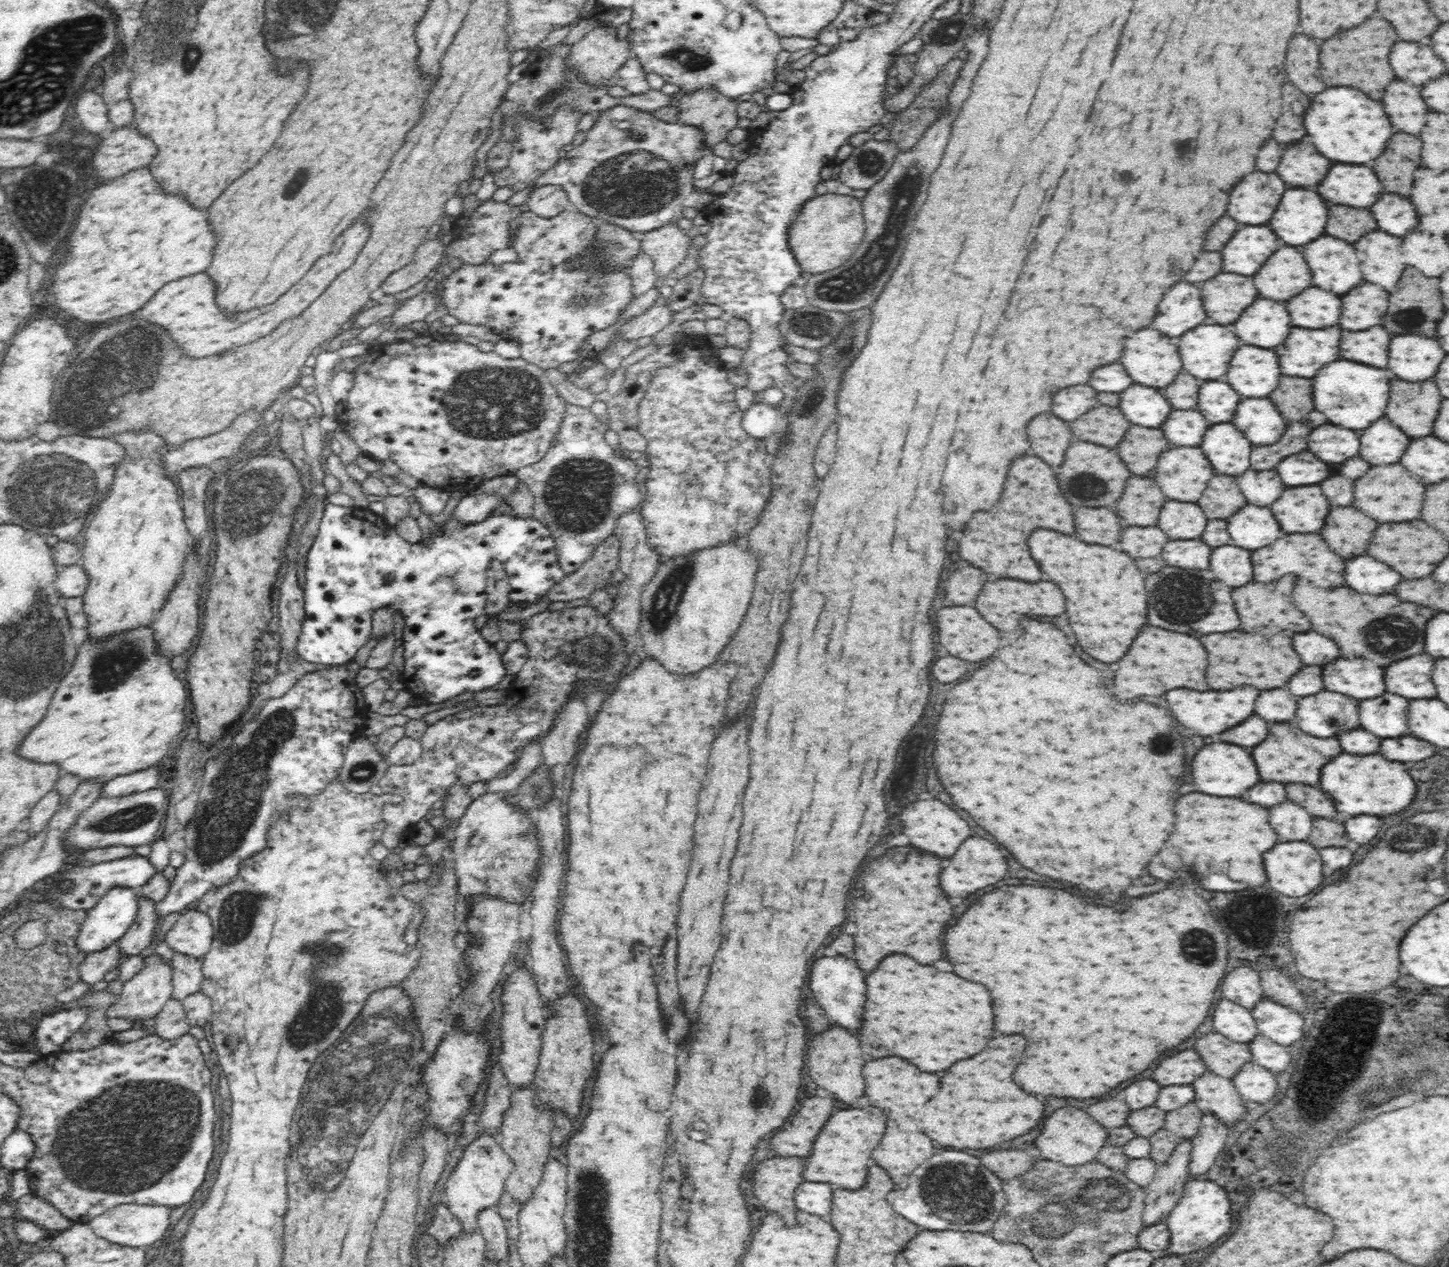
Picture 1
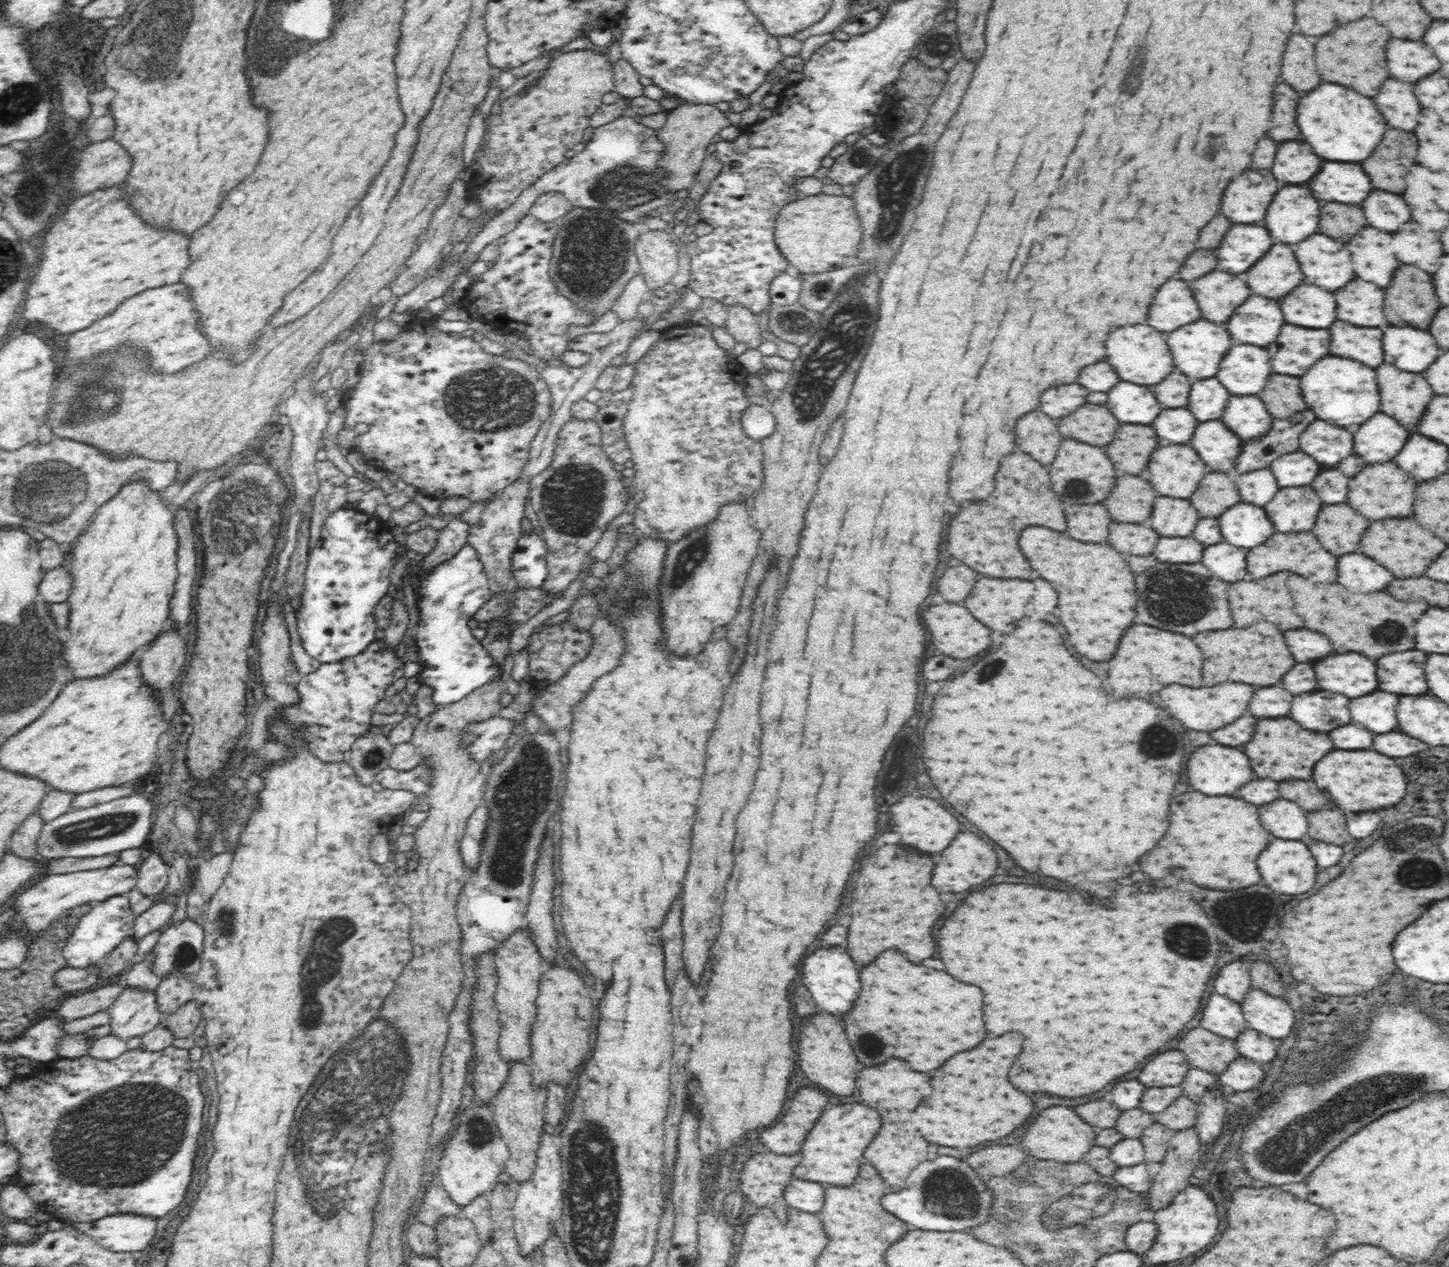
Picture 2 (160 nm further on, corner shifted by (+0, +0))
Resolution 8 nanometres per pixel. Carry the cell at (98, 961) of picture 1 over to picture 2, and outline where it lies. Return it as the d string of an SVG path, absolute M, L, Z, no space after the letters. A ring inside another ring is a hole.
M92 964L87 968L64 967L54 974L55 984L59 986L64 996L77 994L84 990L91 990L99 986L99 964Z

